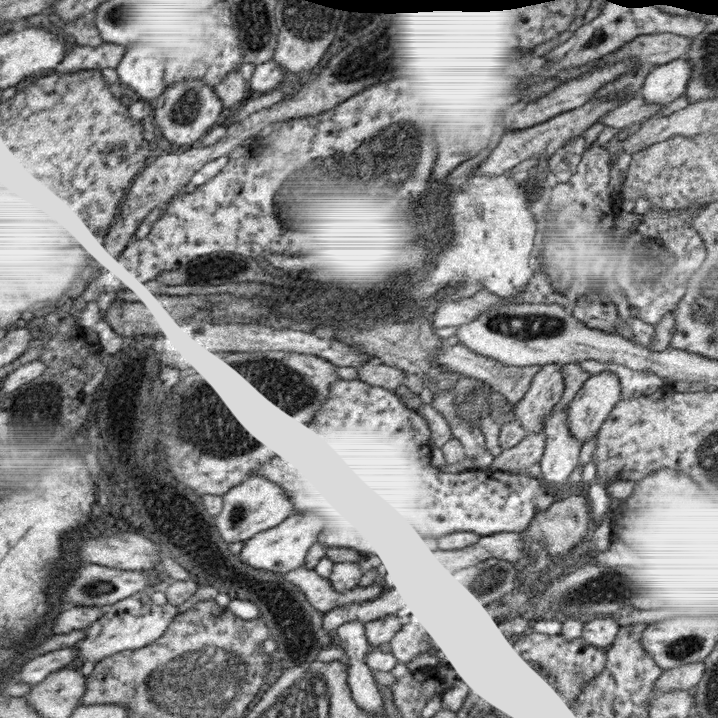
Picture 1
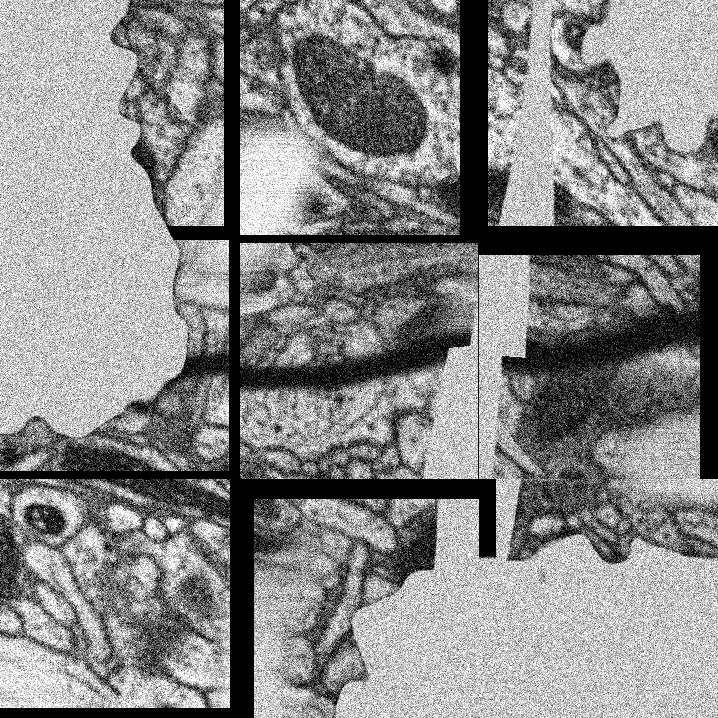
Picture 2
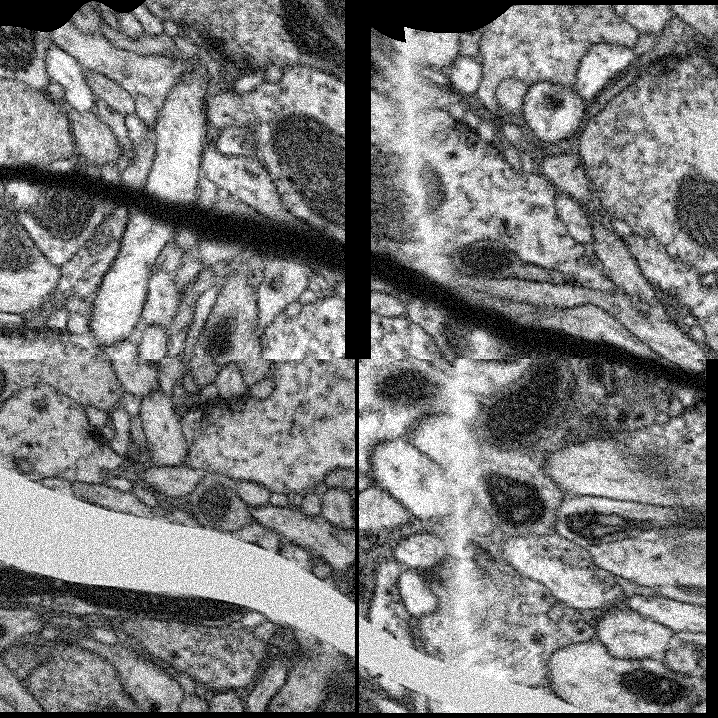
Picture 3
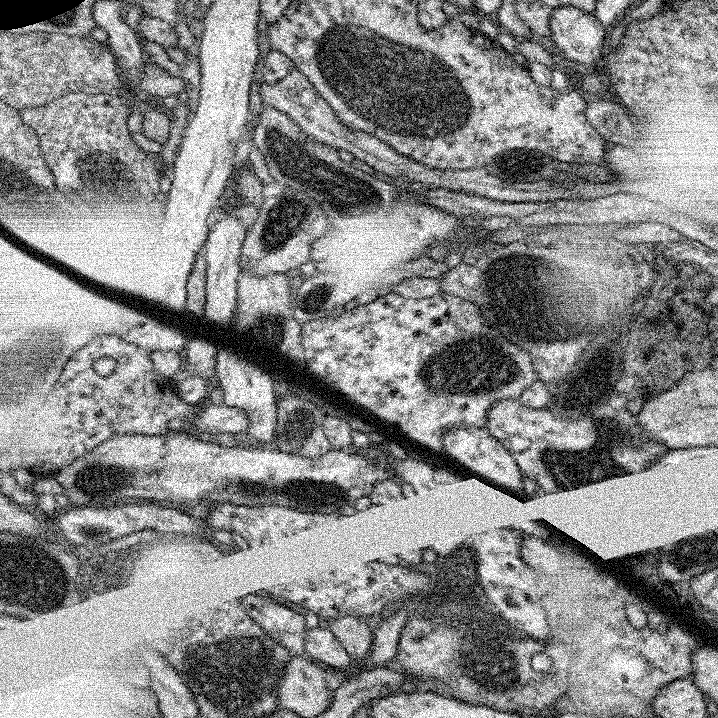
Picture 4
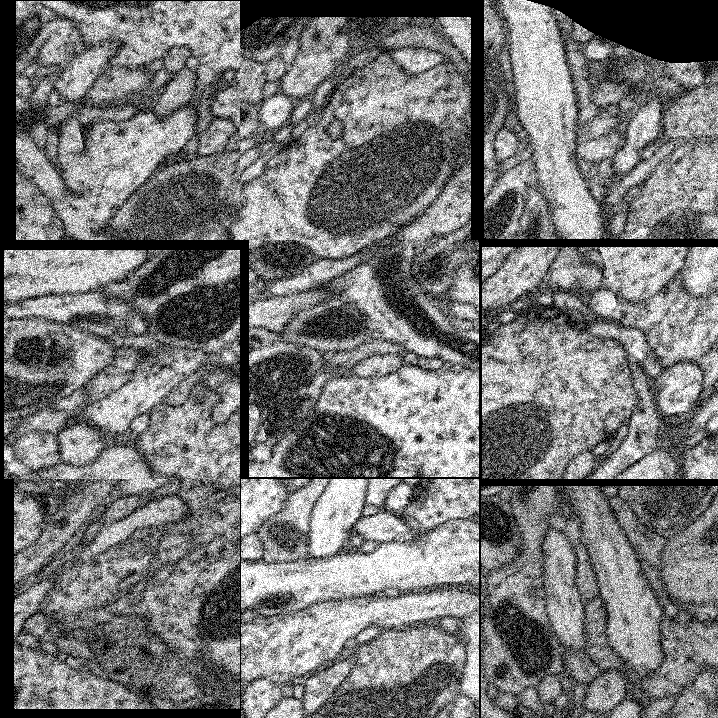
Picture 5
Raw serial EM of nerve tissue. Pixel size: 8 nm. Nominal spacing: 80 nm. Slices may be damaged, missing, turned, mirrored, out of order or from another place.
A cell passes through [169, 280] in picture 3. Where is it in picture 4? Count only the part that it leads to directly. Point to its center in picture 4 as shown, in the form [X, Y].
[197, 289]

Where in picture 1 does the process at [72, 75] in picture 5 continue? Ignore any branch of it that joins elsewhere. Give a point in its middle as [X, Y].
[280, 549]

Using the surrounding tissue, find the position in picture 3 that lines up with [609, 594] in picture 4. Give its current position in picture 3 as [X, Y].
[478, 611]

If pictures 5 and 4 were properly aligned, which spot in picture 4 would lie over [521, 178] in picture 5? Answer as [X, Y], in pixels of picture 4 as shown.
[257, 111]

